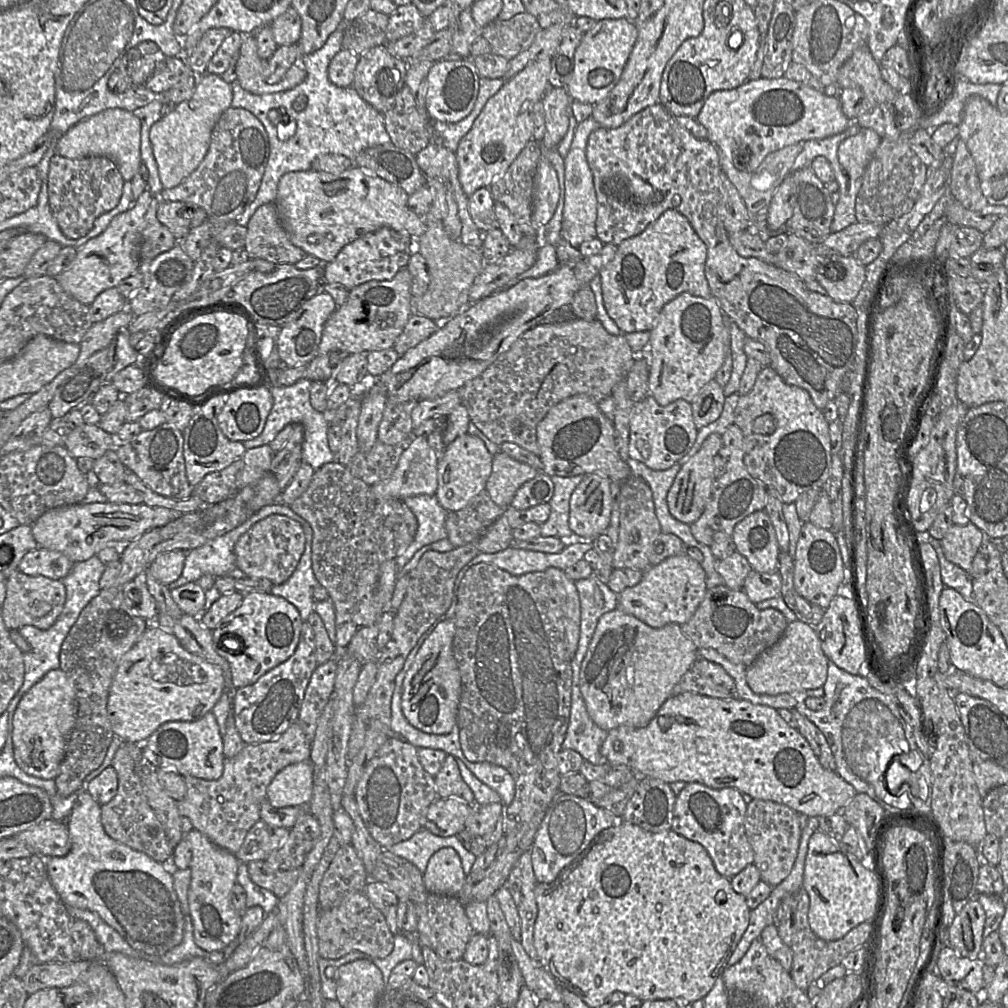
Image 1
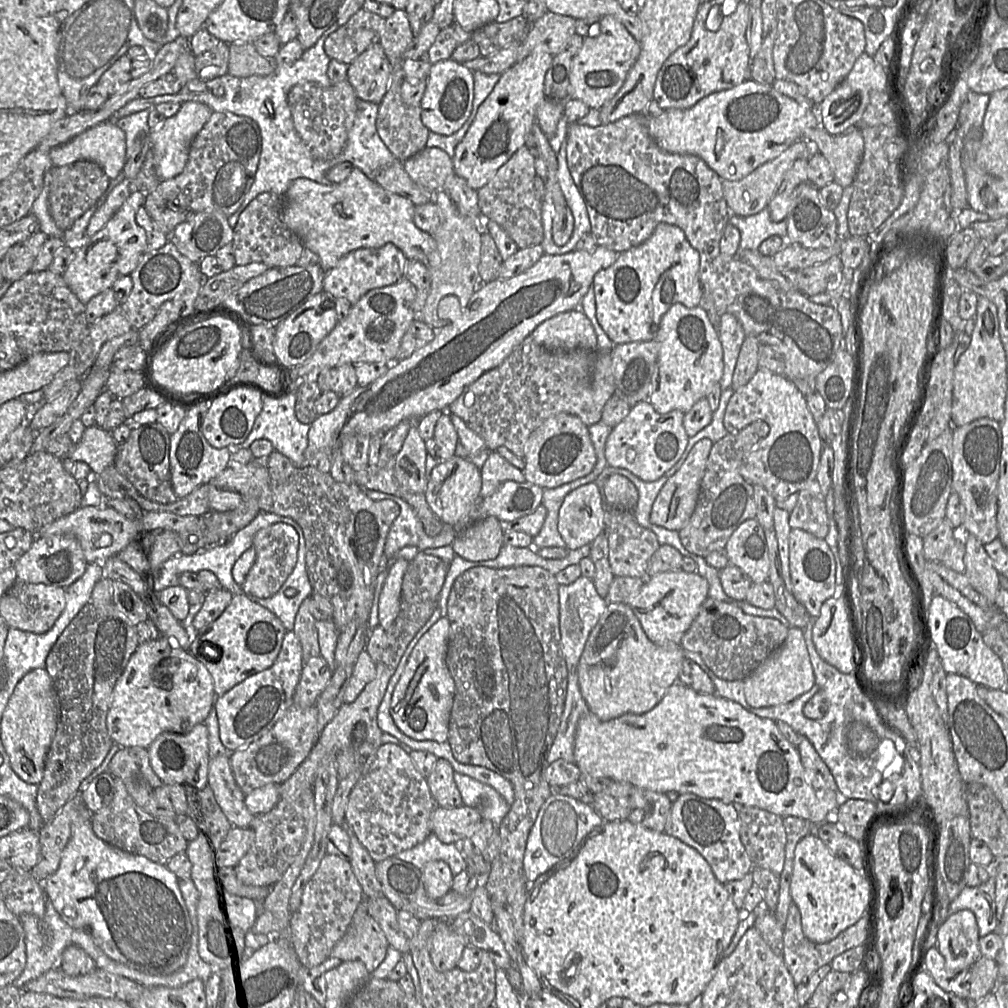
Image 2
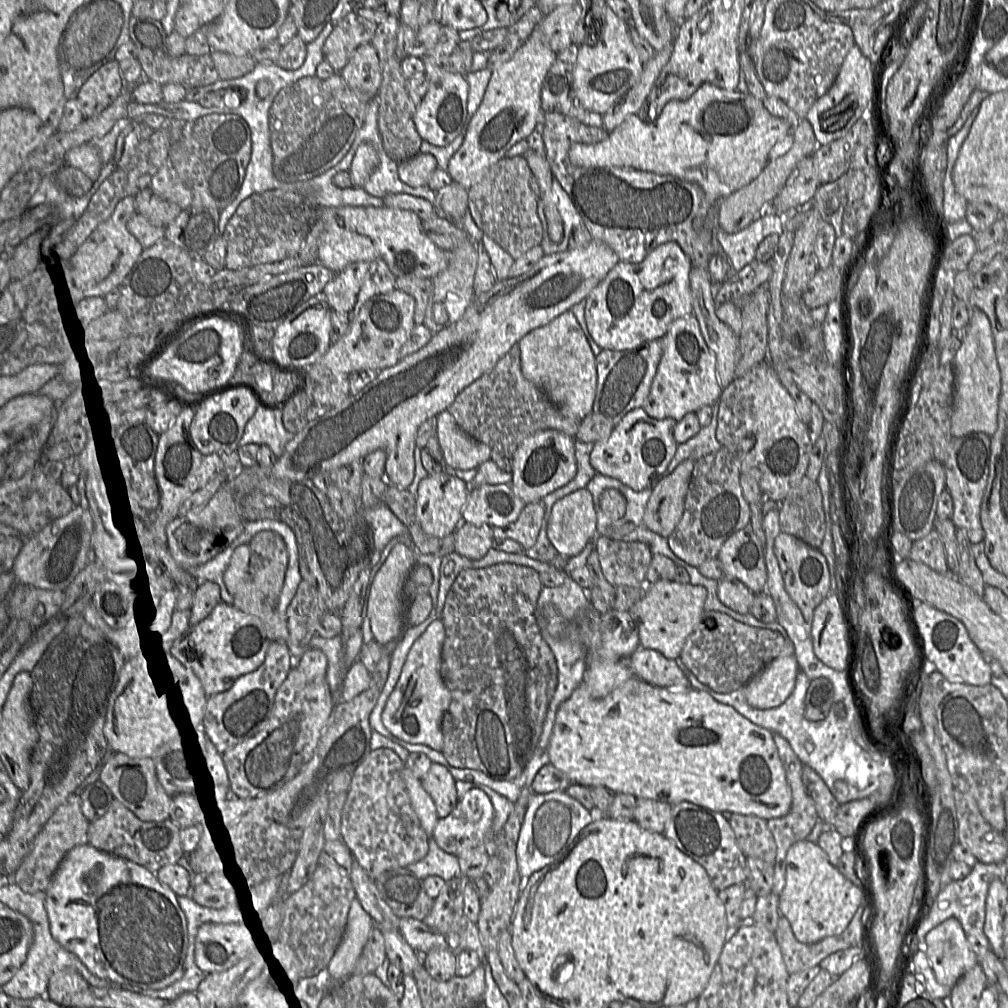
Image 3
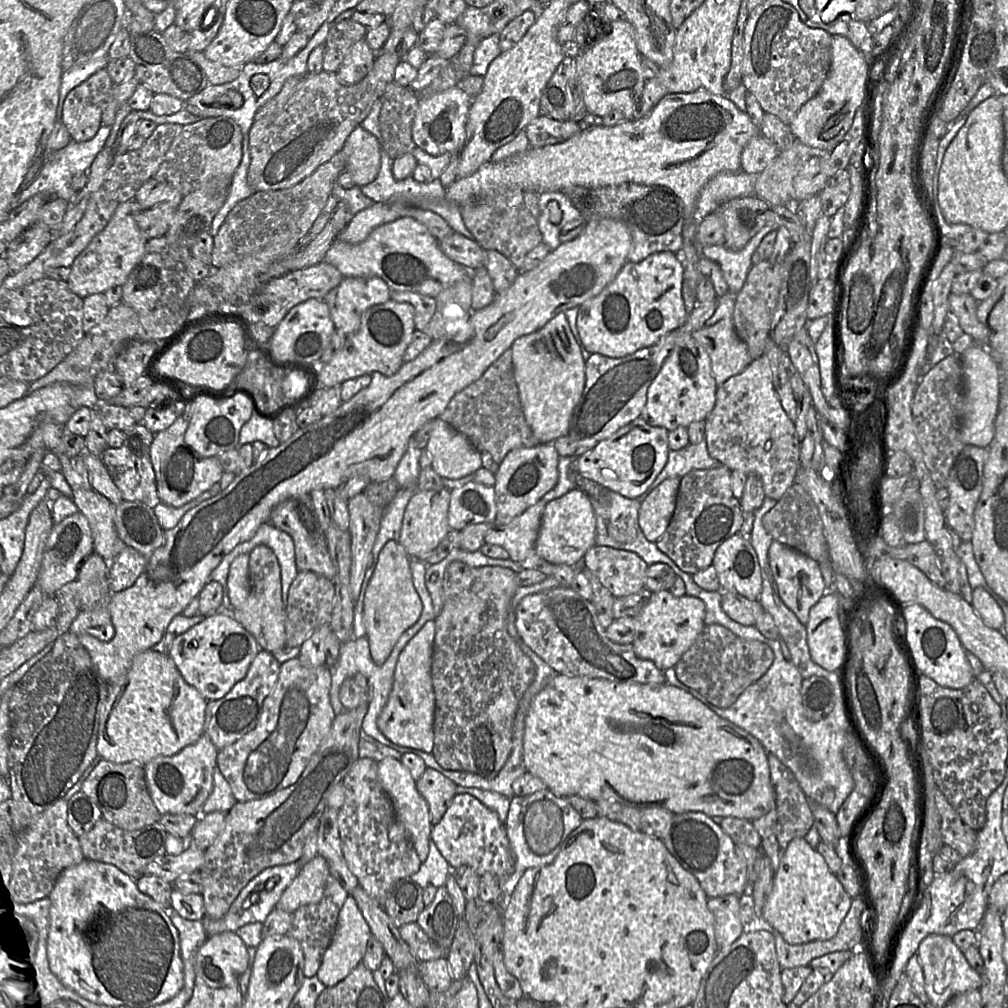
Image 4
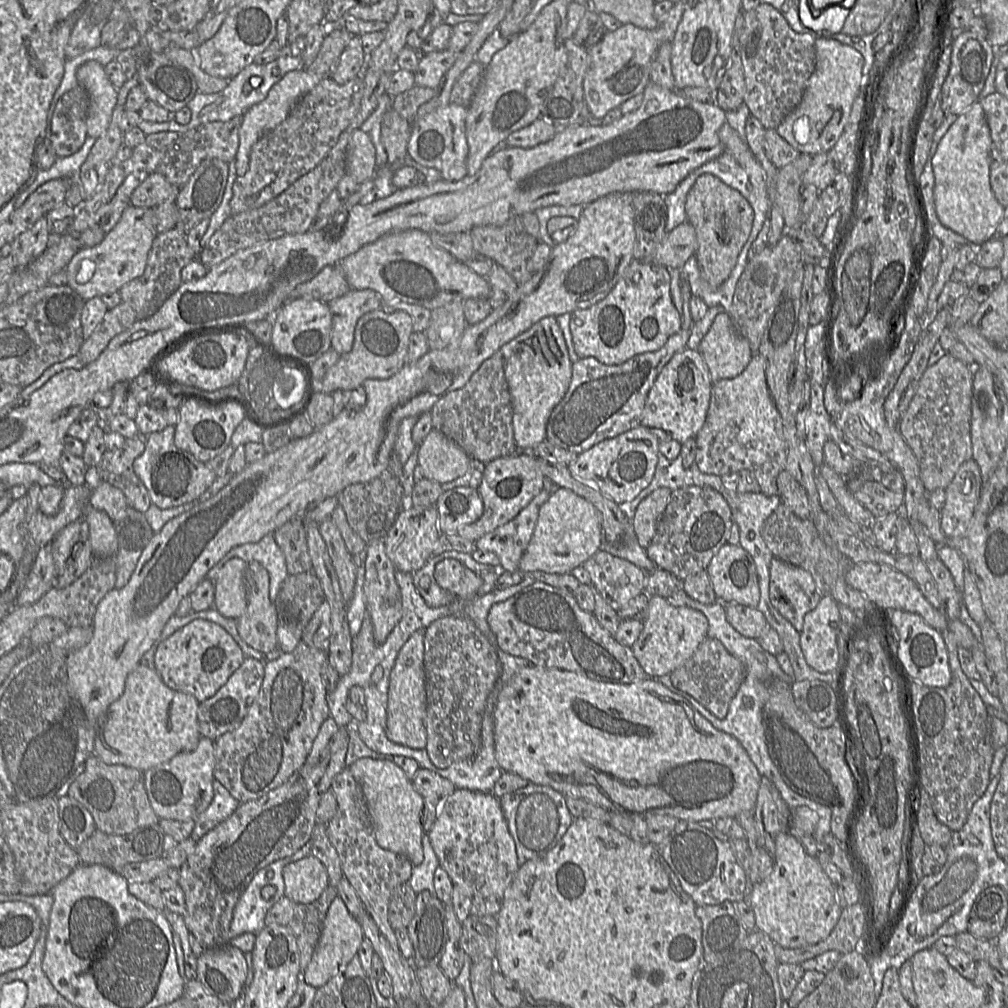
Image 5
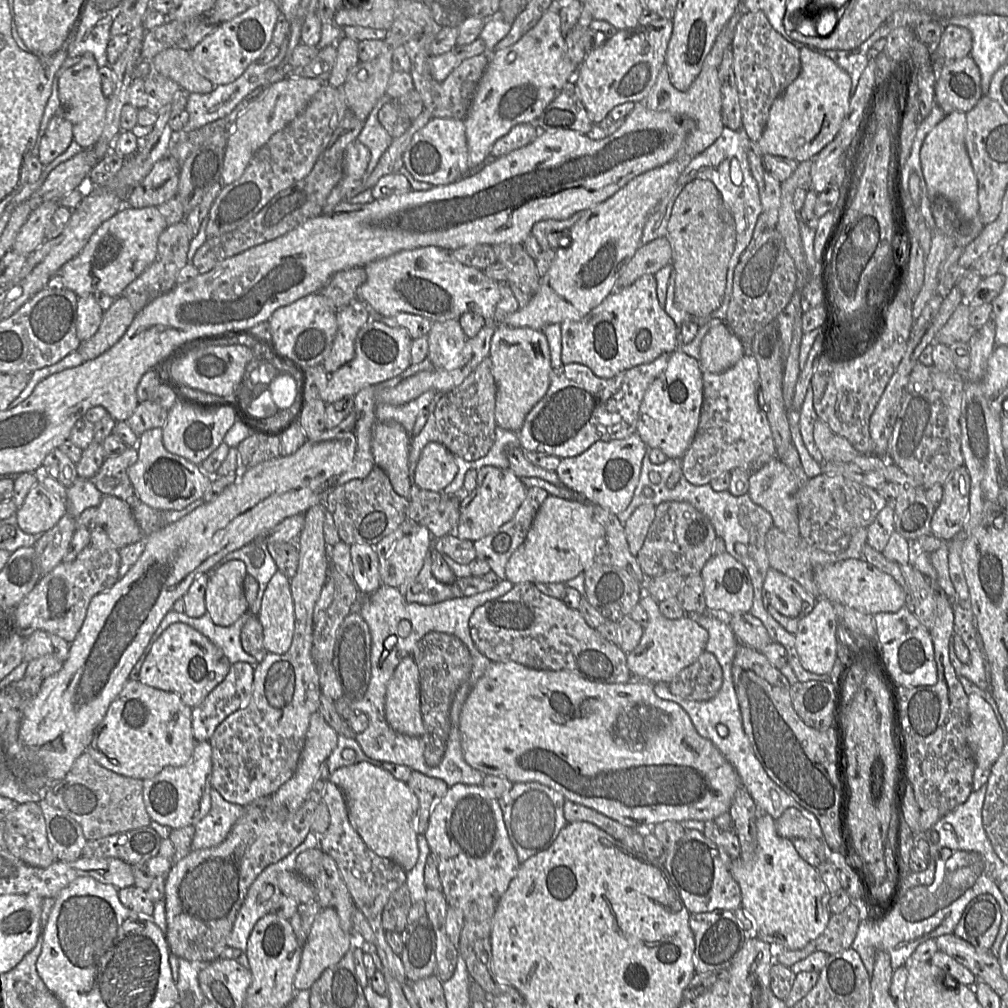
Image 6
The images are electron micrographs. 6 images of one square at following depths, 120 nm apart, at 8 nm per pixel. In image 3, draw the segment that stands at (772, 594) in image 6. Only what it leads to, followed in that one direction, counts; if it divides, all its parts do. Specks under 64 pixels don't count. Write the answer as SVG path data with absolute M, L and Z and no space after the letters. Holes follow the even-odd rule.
M782 532L774 541L774 554L778 560L786 592L799 607L804 620L810 624L815 608L831 592L830 573L825 557L819 549Z

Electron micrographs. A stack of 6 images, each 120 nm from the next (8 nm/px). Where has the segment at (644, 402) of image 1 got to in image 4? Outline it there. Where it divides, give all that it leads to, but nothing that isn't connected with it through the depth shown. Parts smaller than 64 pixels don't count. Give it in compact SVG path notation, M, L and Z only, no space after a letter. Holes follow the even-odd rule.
M638 417L608 438L599 441L590 451L575 458L575 472L592 479L605 490L635 499L646 492L666 465L670 451L668 433L665 428L650 426Z

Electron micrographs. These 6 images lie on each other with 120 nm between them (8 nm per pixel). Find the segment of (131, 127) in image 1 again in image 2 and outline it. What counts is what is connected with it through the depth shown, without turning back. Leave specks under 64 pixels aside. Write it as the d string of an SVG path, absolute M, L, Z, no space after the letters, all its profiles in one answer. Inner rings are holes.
M108 120L52 148L49 153L53 166L64 166L80 160L93 161L102 167L110 179L114 179L122 172L126 162L126 134L113 120Z

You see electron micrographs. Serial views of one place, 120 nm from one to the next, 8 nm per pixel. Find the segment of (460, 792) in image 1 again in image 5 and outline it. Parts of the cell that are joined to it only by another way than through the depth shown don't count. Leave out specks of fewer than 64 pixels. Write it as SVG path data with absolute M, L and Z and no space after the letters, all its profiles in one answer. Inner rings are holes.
M421 767L416 771L411 782L414 789L423 797L422 826L427 833L436 820L438 808L456 787L447 778Z

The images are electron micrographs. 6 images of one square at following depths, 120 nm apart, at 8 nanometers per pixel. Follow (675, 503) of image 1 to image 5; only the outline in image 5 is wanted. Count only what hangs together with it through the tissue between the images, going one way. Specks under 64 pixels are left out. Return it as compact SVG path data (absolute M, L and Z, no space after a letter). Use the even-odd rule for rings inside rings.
M666 487L654 490L636 507L632 518L633 528L639 545L646 549L655 535L672 491Z

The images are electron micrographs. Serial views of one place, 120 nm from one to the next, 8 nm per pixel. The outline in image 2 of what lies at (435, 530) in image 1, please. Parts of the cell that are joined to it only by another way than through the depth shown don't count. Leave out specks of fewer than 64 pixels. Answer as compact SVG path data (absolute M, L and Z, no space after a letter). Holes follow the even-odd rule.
M364 490L366 495L374 500L392 500L400 507L397 518L392 523L384 546L384 556L392 558L400 549L415 546L420 552L428 548L440 548L451 545L457 532L448 524L443 524L441 532L436 536L428 536L413 508L404 500L391 494L374 490Z

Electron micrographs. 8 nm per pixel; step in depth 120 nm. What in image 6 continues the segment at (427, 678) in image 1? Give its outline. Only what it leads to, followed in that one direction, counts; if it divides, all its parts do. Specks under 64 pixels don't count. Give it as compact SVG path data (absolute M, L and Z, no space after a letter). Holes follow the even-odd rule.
M406 656L387 684L385 717L399 734L421 737L424 734L420 710L419 671L413 656Z

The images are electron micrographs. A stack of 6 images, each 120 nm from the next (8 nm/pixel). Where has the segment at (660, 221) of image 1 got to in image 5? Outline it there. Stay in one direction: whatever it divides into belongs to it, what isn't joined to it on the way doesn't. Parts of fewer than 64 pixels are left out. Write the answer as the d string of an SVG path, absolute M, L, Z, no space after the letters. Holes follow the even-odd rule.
M634 259L605 298L571 313L570 331L577 355L593 357L605 365L618 365L638 354L659 350L670 336L681 330L670 283L667 267Z

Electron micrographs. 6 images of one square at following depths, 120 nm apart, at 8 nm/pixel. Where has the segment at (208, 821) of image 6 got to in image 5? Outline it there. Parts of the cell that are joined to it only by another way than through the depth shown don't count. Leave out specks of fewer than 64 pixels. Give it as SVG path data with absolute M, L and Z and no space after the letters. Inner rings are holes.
M214 779L212 801L207 809L196 818L190 837L198 842L207 832L232 815L239 805L239 802L229 794L225 787Z

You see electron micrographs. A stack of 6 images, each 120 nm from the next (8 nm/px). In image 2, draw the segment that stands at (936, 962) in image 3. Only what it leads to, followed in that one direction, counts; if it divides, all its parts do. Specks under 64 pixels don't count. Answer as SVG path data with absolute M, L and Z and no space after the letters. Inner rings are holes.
M968 909L949 915L936 934L936 947L953 971L969 969L980 957L979 929Z

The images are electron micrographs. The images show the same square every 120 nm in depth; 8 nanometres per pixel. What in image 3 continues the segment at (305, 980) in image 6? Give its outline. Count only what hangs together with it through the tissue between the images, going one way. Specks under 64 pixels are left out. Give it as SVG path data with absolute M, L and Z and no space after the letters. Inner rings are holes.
M355 897L350 905L344 936L327 967L334 981L342 981L354 973L373 927L372 918Z

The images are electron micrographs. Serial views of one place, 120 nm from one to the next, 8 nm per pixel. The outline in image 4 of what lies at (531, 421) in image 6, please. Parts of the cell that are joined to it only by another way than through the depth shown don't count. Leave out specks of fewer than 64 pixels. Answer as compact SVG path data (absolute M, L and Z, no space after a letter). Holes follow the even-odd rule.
M717 298L709 303L697 304L680 327L672 330L649 347L620 358L591 354L585 361L585 387L574 407L567 435L574 440L608 438L621 427L641 416L646 404L647 391L663 362L681 336L700 330L717 308Z

